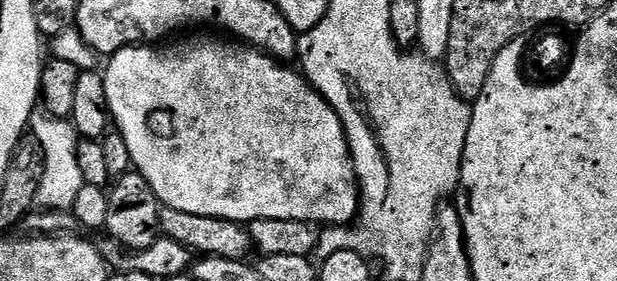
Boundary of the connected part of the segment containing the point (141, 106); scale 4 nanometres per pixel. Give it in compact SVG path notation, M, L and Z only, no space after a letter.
M239 41L228 43L180 43L177 47L137 45L114 53L107 60L108 68L103 68L104 106L122 137L127 158L134 166L135 174L144 178L157 200L165 208L182 213L194 213L202 217L229 219L241 225L253 223L256 219L277 219L278 221L298 221L309 225L348 225L357 218L360 206L358 184L352 169L352 156L348 153L348 139L344 136L342 121L334 113L329 103L318 94L312 84L299 70L291 71L288 65L281 65L271 55L257 51Z

